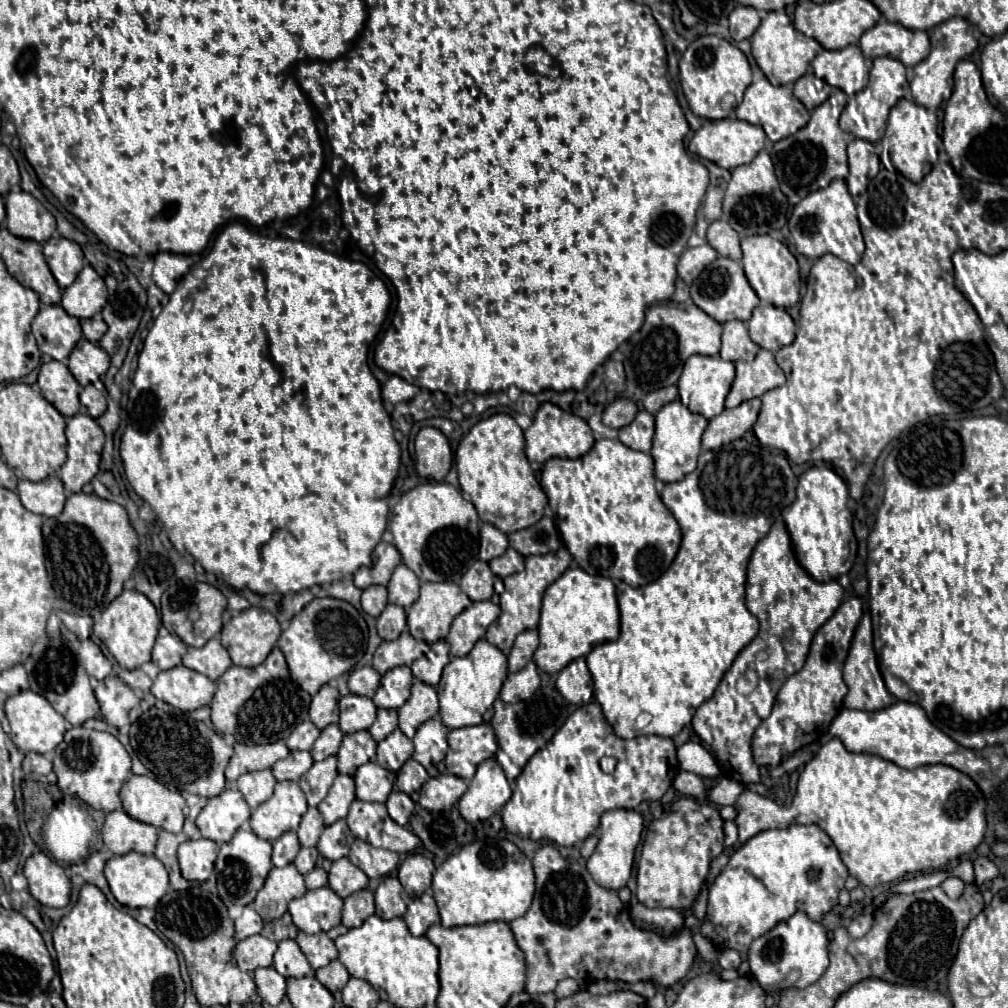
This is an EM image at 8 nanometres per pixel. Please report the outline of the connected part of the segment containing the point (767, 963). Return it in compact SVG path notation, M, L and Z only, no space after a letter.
M795 912L789 920L779 922L767 934L755 938L747 952L747 962L753 978L761 988L771 994L785 988L805 988L817 982L825 968L829 966L827 958L827 928L821 922L811 920L805 912Z

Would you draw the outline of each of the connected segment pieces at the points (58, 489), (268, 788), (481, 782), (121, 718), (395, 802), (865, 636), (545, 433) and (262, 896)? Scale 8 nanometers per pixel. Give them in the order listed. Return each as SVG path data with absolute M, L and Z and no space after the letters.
M57 476L45 478L41 482L19 482L19 496L23 506L39 516L59 516L65 504L65 488Z
M259 770L259 772L247 772L237 778L239 792L245 796L251 810L255 810L259 804L263 804L275 788L275 778L271 770Z
M489 758L477 766L467 792L459 800L459 812L467 822L487 820L499 812L511 798L511 786L503 774L503 768L495 758Z
M107 676L105 680L101 680L95 688L95 696L101 704L103 718L117 728L133 724L141 716L139 698L125 682L115 676Z
M391 792L389 798L387 798L387 802L385 802L385 806L389 810L389 816L397 824L405 826L409 822L409 816L411 816L415 804L413 804L413 800L407 794L403 794L403 792Z
M863 614L857 630L855 630L855 636L853 636L853 642L851 642L851 650L849 650L849 656L845 660L845 666L843 666L843 678L849 686L849 692L845 696L845 706L847 708L855 708L855 710L879 710L879 708L885 708L893 702L893 696L887 692L885 684L883 684L883 678L881 678L881 672L879 672L879 666L877 666L877 658L875 658L875 650L873 650L873 628L871 628L871 614Z
M541 404L533 424L525 430L525 454L529 462L547 462L549 458L579 458L591 450L595 438L589 424L575 416L563 412L555 404Z
M287 864L285 868L273 868L269 872L265 886L259 890L251 906L265 922L279 920L287 912L287 904L301 898L305 892L303 874L299 874L293 864Z

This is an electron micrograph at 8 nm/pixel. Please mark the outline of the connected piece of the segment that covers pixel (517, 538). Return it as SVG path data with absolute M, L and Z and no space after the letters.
M543 516L537 524L509 534L509 544L521 552L521 556L549 554L561 548L561 534L555 526L555 520Z

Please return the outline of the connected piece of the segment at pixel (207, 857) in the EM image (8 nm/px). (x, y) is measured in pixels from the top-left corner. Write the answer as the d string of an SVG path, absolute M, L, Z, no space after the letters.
M199 838L199 840L183 842L179 846L179 864L183 878L197 882L207 880L213 872L217 854L219 854L219 846L213 840Z

